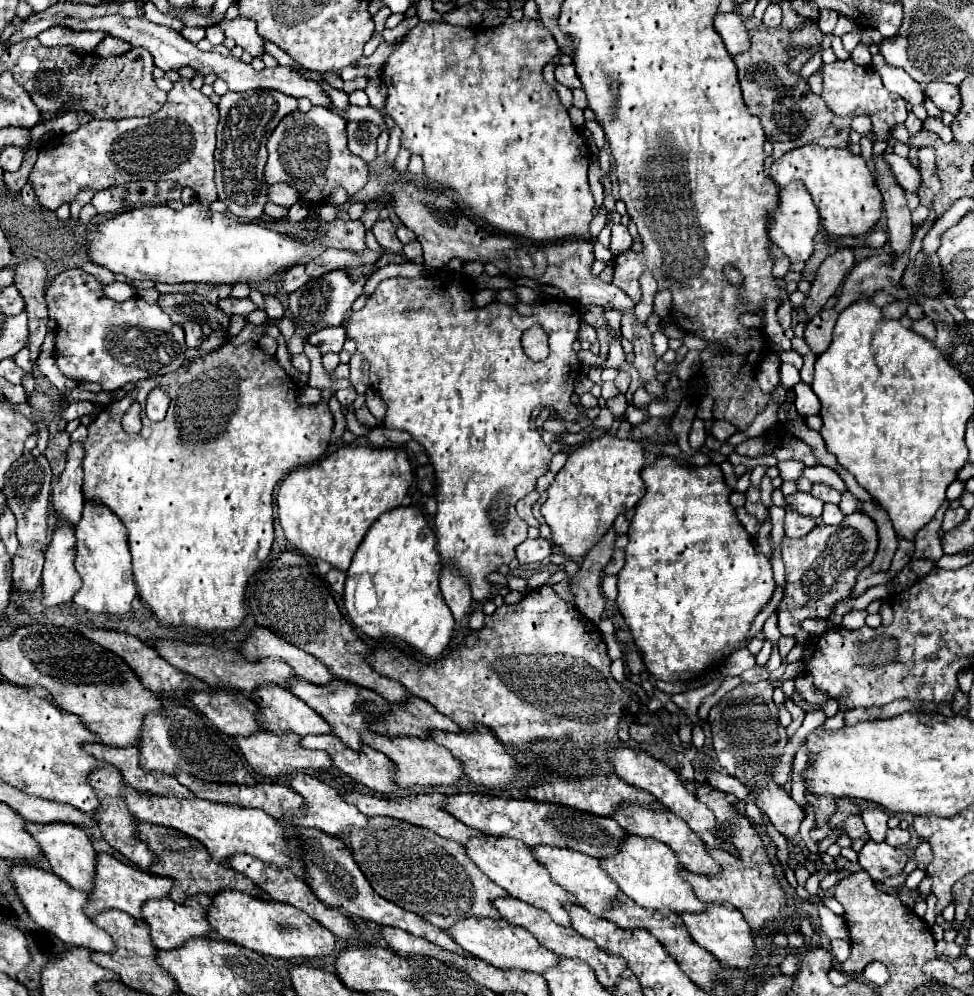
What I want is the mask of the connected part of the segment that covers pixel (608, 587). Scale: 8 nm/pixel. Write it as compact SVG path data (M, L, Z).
M604 576L602 578L602 592L606 594L606 598L608 600L616 600L616 594L618 594L618 590L616 590L616 576Z

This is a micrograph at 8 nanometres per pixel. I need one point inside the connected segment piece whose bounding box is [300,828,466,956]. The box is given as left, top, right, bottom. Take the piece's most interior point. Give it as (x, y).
(332, 873)

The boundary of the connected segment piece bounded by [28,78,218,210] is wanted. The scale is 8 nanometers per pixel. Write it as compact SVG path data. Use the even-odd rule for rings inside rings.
M180 78L168 92L166 104L148 118L126 118L126 120L92 120L78 130L48 140L38 154L38 160L30 172L30 184L38 202L46 210L56 210L68 204L82 190L104 190L120 186L132 180L174 180L180 186L188 186L196 193L197 200L208 206L216 200L214 186L214 148L216 148L216 124L218 108L200 90L190 86L190 80Z

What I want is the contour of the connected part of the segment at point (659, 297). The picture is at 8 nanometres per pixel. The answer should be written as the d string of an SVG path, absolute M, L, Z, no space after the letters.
M660 290L656 292L654 298L653 311L663 318L665 315L670 313L672 304L672 296L669 290Z

